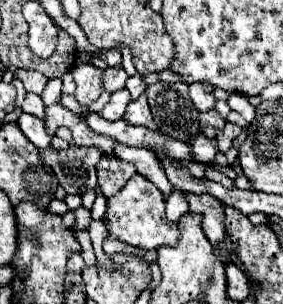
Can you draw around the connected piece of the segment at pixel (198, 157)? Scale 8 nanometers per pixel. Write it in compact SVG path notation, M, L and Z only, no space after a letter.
M196 134L194 138L190 138L188 146L192 148L190 154L192 154L192 160L194 162L200 162L200 164L208 164L212 162L212 158L216 156L218 148L216 148L216 140L208 140L206 136L202 138L200 134Z

